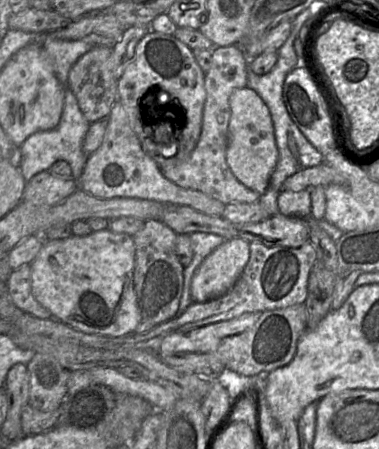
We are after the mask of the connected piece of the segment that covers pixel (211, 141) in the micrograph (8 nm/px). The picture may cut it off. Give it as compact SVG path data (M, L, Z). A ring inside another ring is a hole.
M238 45L213 48L211 67L205 73L206 100L199 141L188 159L176 159L174 155L159 166L163 175L176 185L200 191L225 205L253 203L261 196L243 185L235 177L226 161L231 117L230 97L235 90L247 87L249 60Z

